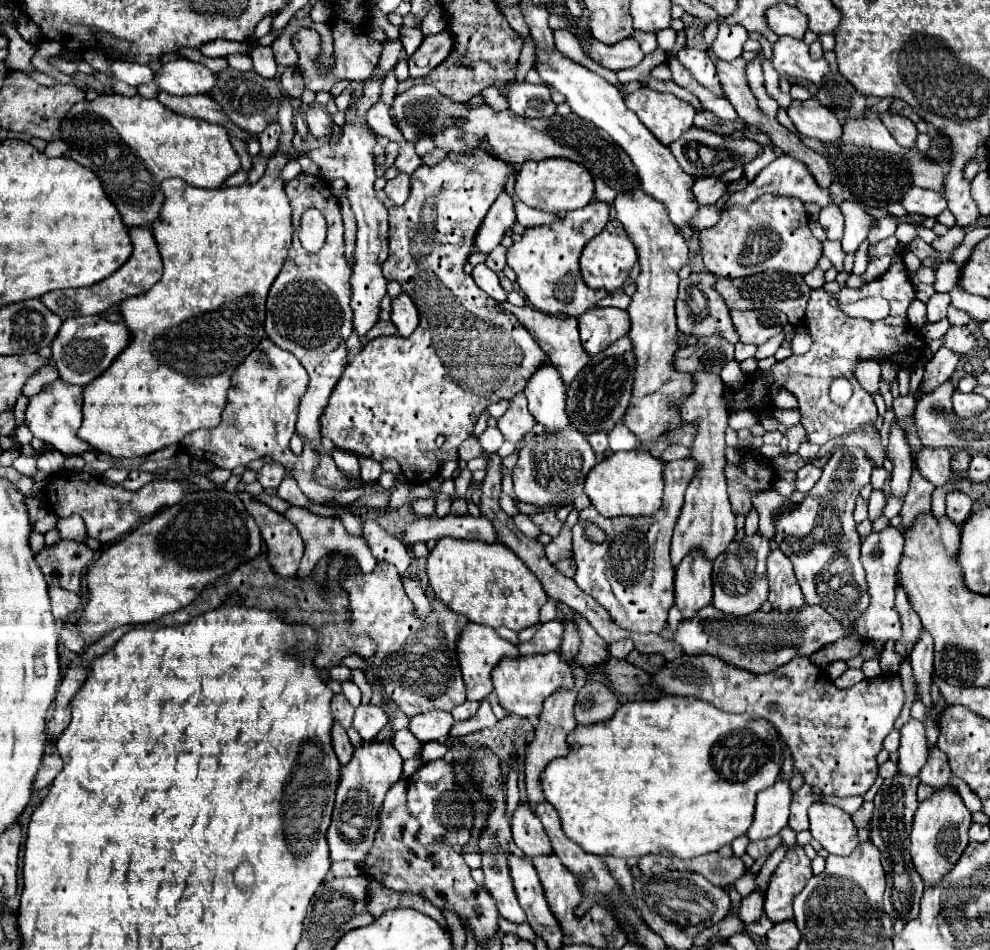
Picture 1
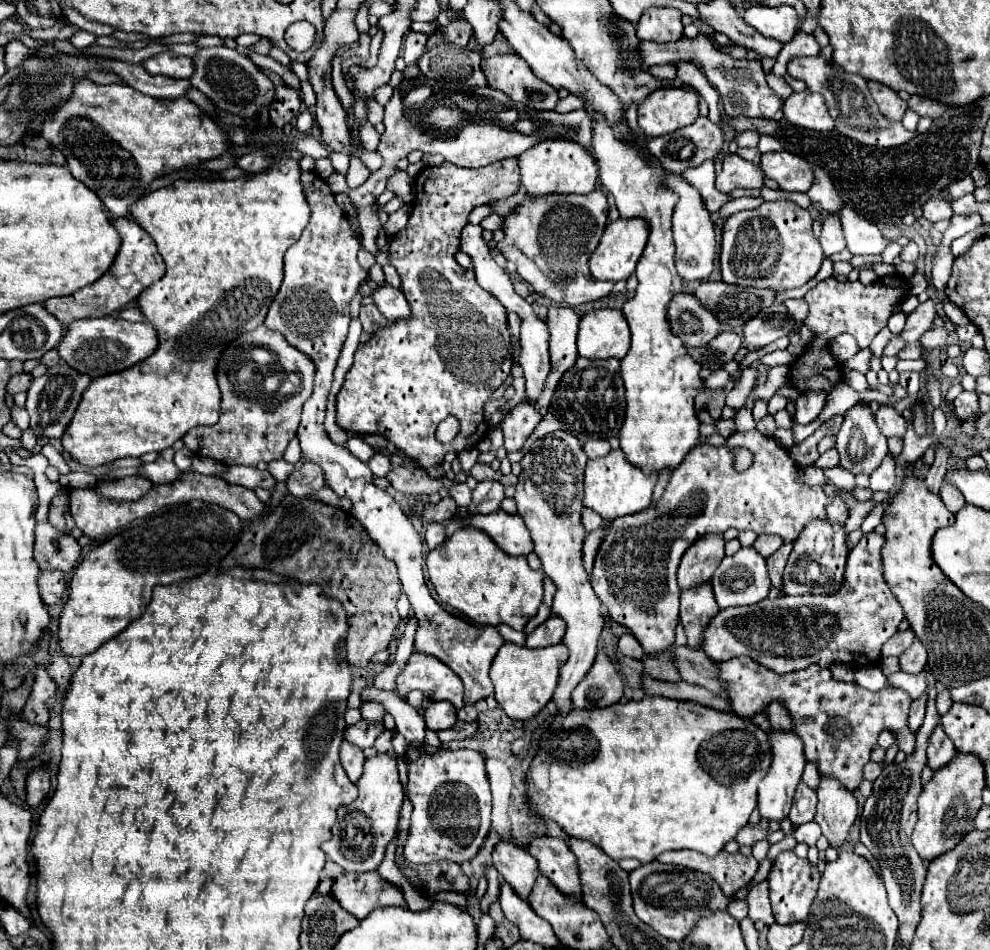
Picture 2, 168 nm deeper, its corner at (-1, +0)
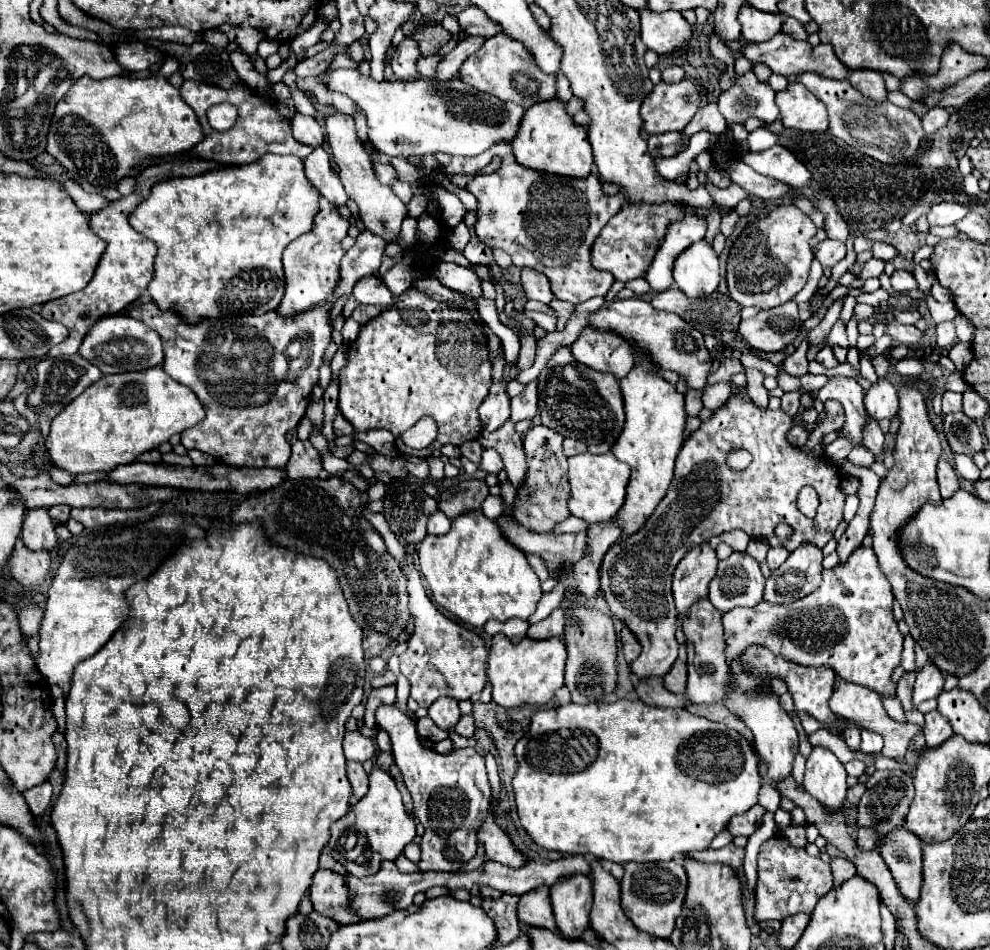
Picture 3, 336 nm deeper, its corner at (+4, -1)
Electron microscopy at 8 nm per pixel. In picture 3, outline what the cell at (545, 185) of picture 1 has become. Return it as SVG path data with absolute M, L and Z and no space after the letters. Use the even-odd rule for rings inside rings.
M551 100L531 106L521 122L521 128L511 142L515 160L531 170L541 170L547 174L567 176L567 178L587 178L593 166L593 154L583 126L573 124L571 116L565 112L565 102Z

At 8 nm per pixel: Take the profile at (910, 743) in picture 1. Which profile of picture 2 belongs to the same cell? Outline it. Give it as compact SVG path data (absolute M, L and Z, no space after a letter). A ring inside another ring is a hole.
M924 691L918 699L912 701L910 705L910 717L908 717L908 725L910 729L918 731L918 727L922 725L924 721L924 713L926 713L926 701L928 701L928 691Z

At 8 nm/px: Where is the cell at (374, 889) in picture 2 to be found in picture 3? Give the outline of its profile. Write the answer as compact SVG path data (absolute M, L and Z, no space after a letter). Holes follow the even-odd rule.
M317 870L311 886L313 910L325 916L333 916L339 924L357 922L357 914L349 910L349 886L345 886L345 874L333 870Z

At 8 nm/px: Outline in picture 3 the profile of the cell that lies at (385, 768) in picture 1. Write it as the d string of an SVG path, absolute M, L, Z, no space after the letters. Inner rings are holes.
M383 768L369 772L369 792L351 804L349 812L331 826L331 840L327 852L357 878L371 876L379 870L383 860L395 860L403 848L415 838L415 822L405 814L401 794L395 780Z

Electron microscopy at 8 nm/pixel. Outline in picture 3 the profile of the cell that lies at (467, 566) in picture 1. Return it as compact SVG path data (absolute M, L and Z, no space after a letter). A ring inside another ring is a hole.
M467 512L463 516L457 516L445 536L425 536L419 546L419 564L425 580L429 582L435 602L449 610L453 616L477 628L481 628L491 618L499 622L507 622L511 618L527 620L535 612L535 604L543 594L539 578L531 570L527 556L519 548L509 544L499 526L485 518L483 512Z

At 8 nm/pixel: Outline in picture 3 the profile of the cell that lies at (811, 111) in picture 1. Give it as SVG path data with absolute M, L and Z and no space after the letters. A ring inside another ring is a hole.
M793 82L787 90L777 92L775 104L781 110L781 122L785 128L801 132L823 132L827 130L827 108L813 96L801 82Z

